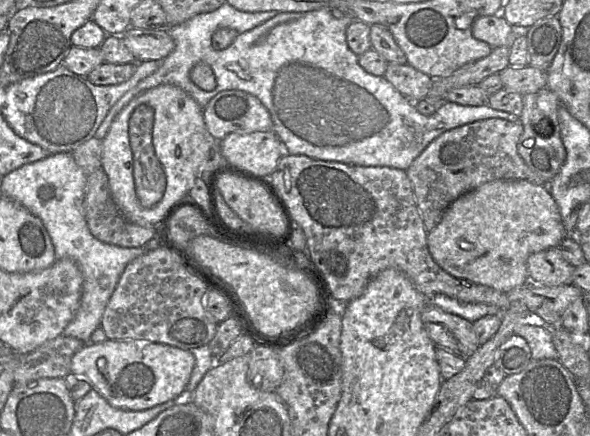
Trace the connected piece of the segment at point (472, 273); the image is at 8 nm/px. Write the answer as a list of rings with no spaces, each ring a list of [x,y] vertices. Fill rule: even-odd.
[[[495,180],[484,183],[454,200],[444,212],[439,224],[428,233],[427,245],[433,260],[449,275],[510,294],[529,280],[528,257],[556,248],[566,236],[568,234],[564,222],[548,186],[526,180]]]

